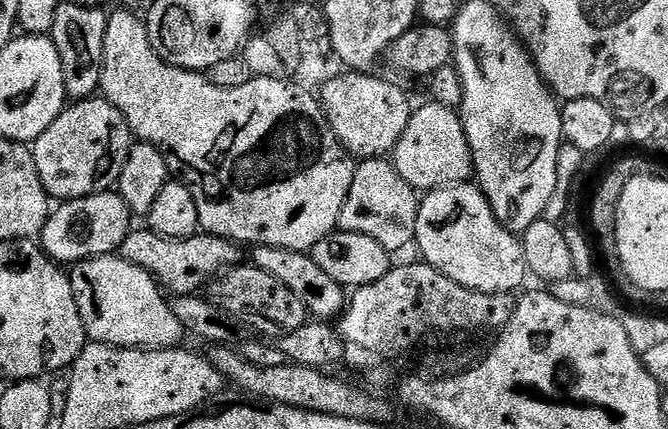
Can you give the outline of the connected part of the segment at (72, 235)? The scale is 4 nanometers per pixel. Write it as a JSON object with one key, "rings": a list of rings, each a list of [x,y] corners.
{"rings":[[[116,190],[100,192],[84,200],[64,202],[46,222],[42,247],[53,260],[64,266],[75,266],[82,260],[94,260],[97,256],[111,256],[119,253],[129,233],[133,231],[132,219],[132,207]]]}

